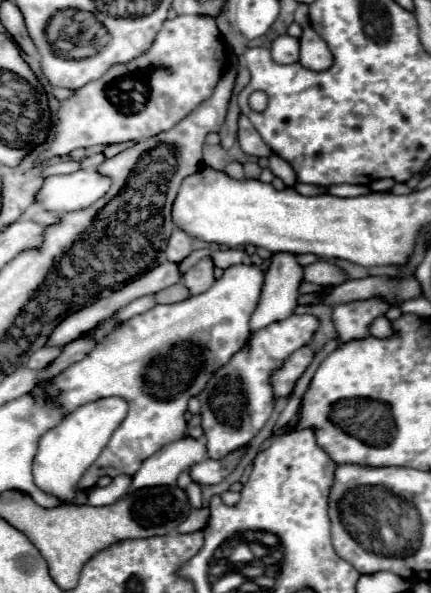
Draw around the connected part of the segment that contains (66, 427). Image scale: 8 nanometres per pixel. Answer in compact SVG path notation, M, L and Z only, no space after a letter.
M121 397L97 399L93 403L81 405L77 411L67 415L57 427L47 431L39 441L39 451L33 461L35 485L45 493L59 497L63 503L87 503L87 495L77 491L77 481L99 457L101 449L109 443L109 437L121 425L127 413L127 403Z

